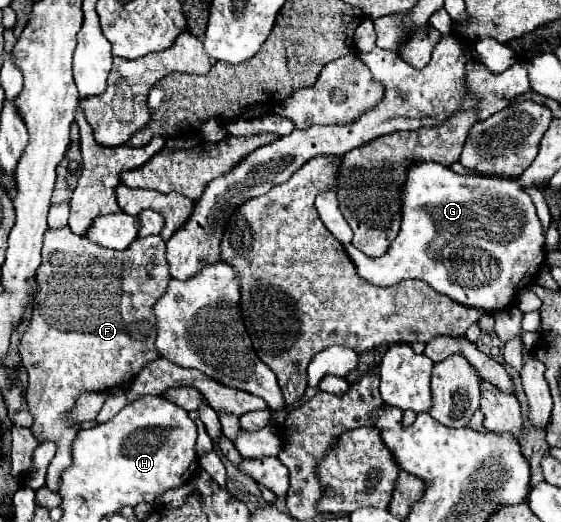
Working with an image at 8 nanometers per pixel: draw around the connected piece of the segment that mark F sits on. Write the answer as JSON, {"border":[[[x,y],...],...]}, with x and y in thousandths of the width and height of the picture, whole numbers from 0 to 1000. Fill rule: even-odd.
{"border":[[[123,433],[109,441],[84,441],[77,467],[77,506],[70,510],[70,563],[59,575],[53,621],[36,649],[37,697],[52,713],[52,739],[45,766],[59,793],[55,828],[66,847],[98,847],[102,870],[84,900],[84,935],[102,939],[109,904],[127,889],[127,847],[137,835],[137,808],[123,801],[137,759],[144,751],[191,751],[209,739],[230,739],[244,716],[283,686],[276,667],[280,613],[273,582],[294,563],[305,536],[294,498],[294,460],[287,452],[241,456],[223,479],[194,479],[137,452]]]}

